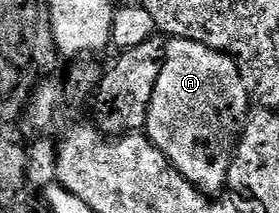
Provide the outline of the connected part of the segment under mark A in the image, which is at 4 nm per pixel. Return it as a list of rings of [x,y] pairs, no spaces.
[[[174,39],[166,46],[166,58],[161,66],[156,87],[152,91],[152,103],[148,107],[148,119],[144,130],[146,136],[191,181],[198,183],[210,177],[212,184],[225,186],[230,161],[234,158],[234,148],[242,136],[246,115],[252,108],[250,96],[244,87],[244,79],[236,63],[226,53],[216,51],[204,43]]]

